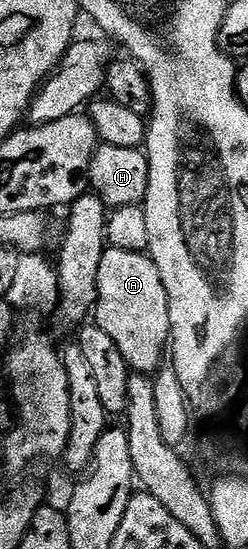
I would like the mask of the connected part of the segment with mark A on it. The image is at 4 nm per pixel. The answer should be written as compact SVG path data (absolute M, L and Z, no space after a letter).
M107 246L100 261L98 301L93 308L92 319L97 327L108 333L108 337L112 337L112 341L116 341L116 349L124 353L124 361L131 372L154 373L163 366L162 354L167 354L170 341L170 306L164 281L160 281L160 273L149 254Z

